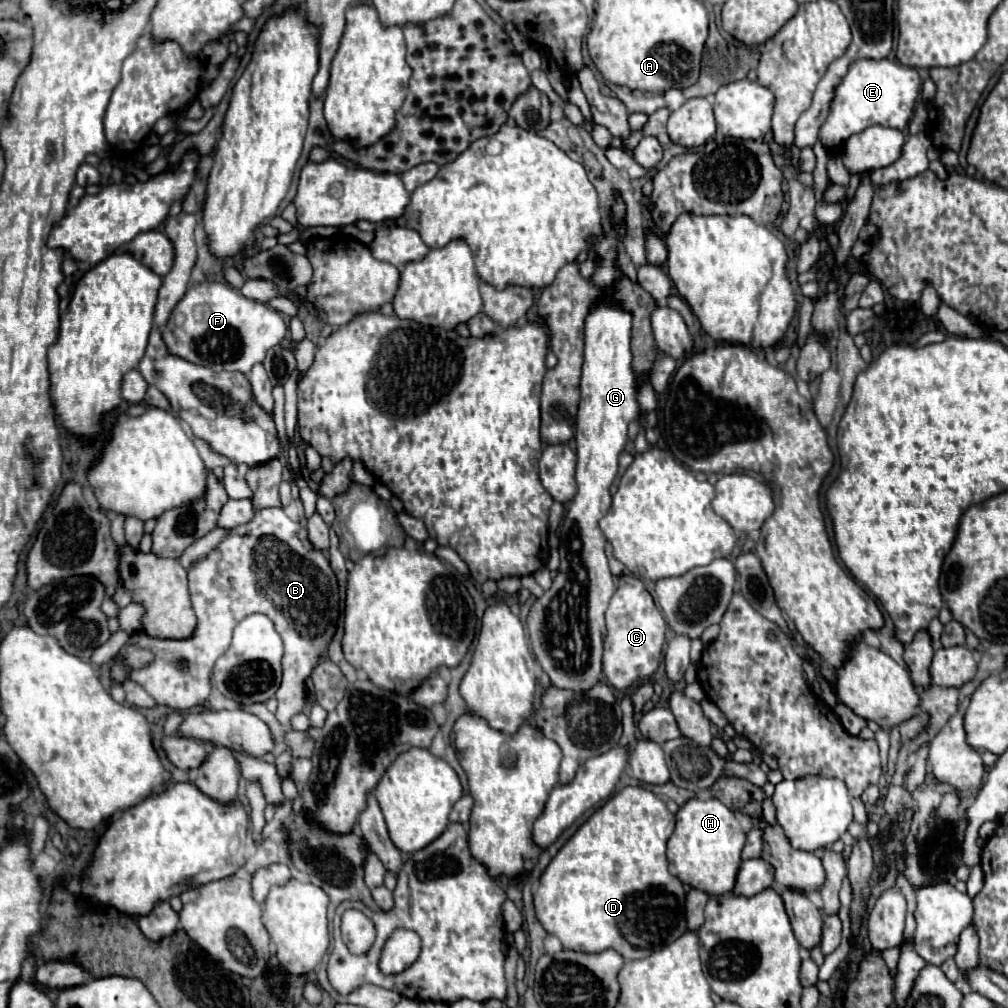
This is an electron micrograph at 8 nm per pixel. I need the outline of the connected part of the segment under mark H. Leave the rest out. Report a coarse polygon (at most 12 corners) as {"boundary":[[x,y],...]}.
{"boundary":[[690,798],[670,872],[706,894],[734,888],[744,846],[718,798]]}

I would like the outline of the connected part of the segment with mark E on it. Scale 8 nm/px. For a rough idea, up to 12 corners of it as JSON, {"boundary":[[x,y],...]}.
{"boundary":[[890,58],[854,60],[820,128],[826,150],[912,118],[922,80]]}

